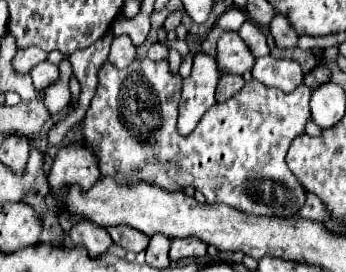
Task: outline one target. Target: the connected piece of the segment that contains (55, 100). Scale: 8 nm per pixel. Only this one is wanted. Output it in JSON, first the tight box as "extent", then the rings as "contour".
{"extent":[43,58,73,115],"contour":[[[65,58],[59,64],[60,77],[48,89],[43,91],[43,101],[51,115],[57,114],[70,103],[69,80],[73,75],[72,65]]]}

